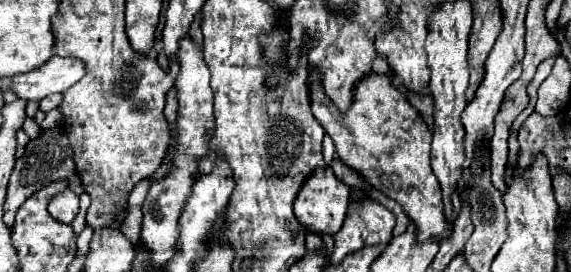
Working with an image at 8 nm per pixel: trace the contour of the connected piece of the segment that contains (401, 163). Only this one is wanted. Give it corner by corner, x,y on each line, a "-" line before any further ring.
368,73
362,77
362,81
354,85
352,105
346,113
334,109
322,89
310,93
310,103
316,121
320,121
324,131
332,137
338,159
356,169
372,187
398,201
416,223
420,241
432,235
450,235
452,227
444,221
440,185
430,169
432,133
420,113
410,105
406,93
394,87
390,75

